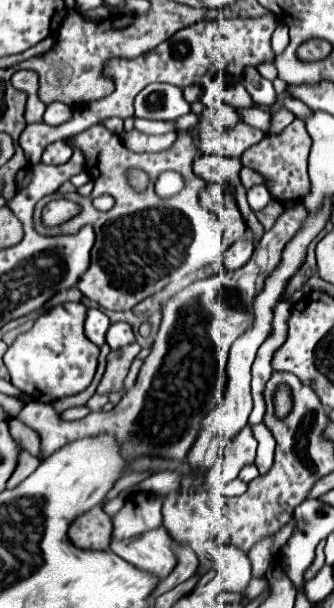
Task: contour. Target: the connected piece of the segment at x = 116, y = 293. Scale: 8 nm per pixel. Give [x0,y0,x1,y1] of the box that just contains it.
[34,124,246,310]

